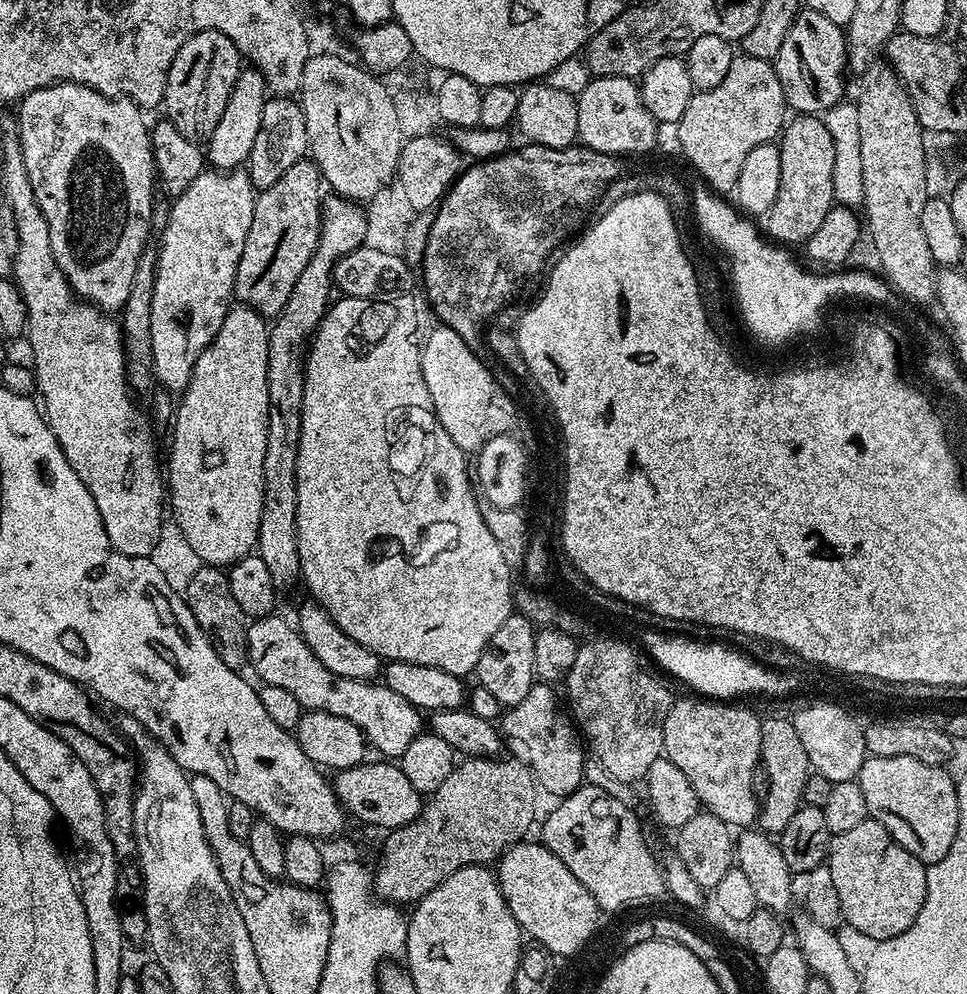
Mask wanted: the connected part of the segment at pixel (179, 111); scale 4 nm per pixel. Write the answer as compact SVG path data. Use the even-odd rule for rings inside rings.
M213 28L194 34L182 42L178 54L174 54L174 62L170 62L162 105L163 111L168 111L167 120L178 126L186 138L207 141L214 126L218 126L218 118L222 118L222 110L226 110L226 102L230 102L230 90L234 90L241 71L240 51L226 34Z

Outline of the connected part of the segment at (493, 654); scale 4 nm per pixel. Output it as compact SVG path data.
M513 614L494 630L494 638L482 650L482 654L476 663L474 673L475 683L479 687L490 690L494 698L505 706L513 706L522 701L530 692L534 681L537 679L534 670L534 642L536 641L537 629L528 619L519 614Z

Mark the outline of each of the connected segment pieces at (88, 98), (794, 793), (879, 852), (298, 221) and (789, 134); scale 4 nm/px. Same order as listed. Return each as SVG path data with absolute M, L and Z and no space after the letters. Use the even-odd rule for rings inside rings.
M63 80L60 84L51 84L42 90L34 90L19 101L18 108L20 108L18 123L22 158L26 162L26 174L34 190L34 198L46 218L46 226L50 234L50 250L64 277L68 279L68 284L80 299L95 304L97 308L109 314L119 313L124 307L126 298L130 298L130 285L134 282L134 270L138 270L140 255L150 244L148 231L152 228L152 187L157 187L158 177L156 163L152 161L152 134L149 121L144 121L145 113L133 100L104 96L90 86L75 84L69 80Z
M786 715L765 717L760 723L760 764L762 772L768 775L768 794L758 810L757 825L769 835L776 836L794 818L794 814L802 806L803 788L810 773L810 765L806 758L806 750L802 746L802 738L798 738L798 730L794 730L791 719Z
M874 819L858 822L842 834L833 836L828 844L827 866L830 875L834 877L834 887L838 890L838 902L842 902L842 920L845 925L849 924L856 932L869 936L872 942L889 940L902 930L909 928L918 918L922 910L922 902L926 898L926 874L927 867L910 850L898 846L894 838L886 831L879 822Z
M305 158L294 162L274 186L263 189L256 197L254 218L242 258L238 262L235 299L246 304L265 318L275 318L286 306L294 282L298 282L306 262L316 253L320 237L320 205L322 203L322 177L315 160Z
M796 114L785 123L779 137L782 182L778 198L766 217L766 232L781 246L803 245L822 226L822 218L834 207L834 138L816 114Z

